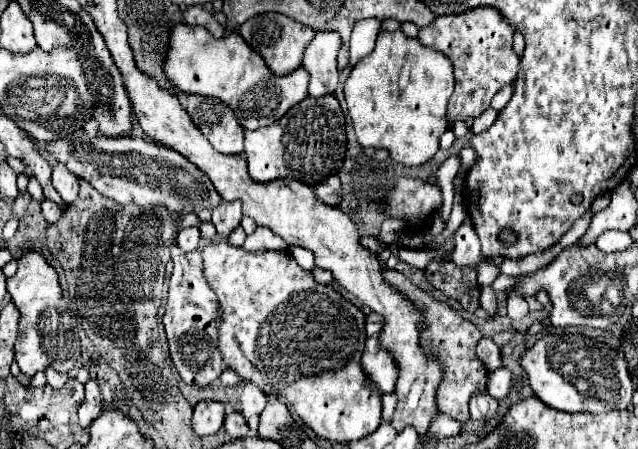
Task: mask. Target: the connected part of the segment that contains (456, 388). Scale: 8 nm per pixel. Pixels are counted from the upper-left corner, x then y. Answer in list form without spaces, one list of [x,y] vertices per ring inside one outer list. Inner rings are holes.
[[[384,270],[384,276],[388,276],[388,282],[404,292],[420,312],[424,312],[424,318],[428,322],[428,328],[424,330],[424,344],[428,344],[428,350],[438,352],[440,360],[444,360],[444,380],[440,382],[438,388],[438,410],[454,420],[460,422],[468,422],[468,400],[472,398],[472,394],[476,392],[486,392],[486,380],[488,380],[488,370],[482,364],[482,360],[476,356],[476,344],[482,338],[482,334],[478,332],[478,328],[470,322],[464,320],[450,304],[436,300],[434,296],[430,296],[428,292],[420,290],[414,282],[410,282],[402,272],[398,270]]]

